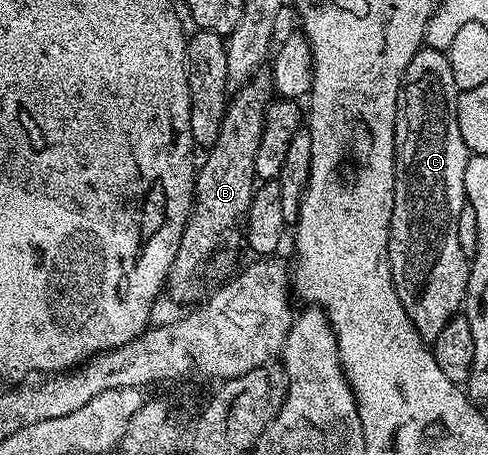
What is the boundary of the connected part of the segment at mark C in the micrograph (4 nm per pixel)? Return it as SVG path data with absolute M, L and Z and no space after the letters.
M427 47L419 49L414 59L410 59L410 67L406 67L396 104L394 211L390 215L388 262L398 299L425 343L438 339L442 327L461 312L468 290L470 258L462 251L462 243L458 243L458 215L462 215L466 204L464 180L470 150L462 139L462 131L458 131L457 96L447 52Z

